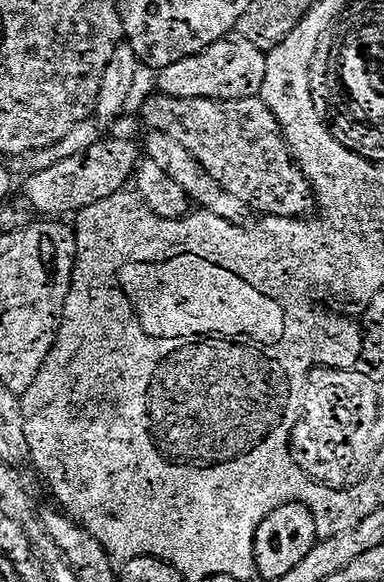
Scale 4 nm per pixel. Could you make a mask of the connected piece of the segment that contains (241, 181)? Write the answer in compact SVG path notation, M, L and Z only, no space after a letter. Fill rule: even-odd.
M160 95L146 100L143 117L151 130L164 131L174 137L174 141L191 153L226 193L238 197L249 212L257 211L260 217L294 218L308 211L309 200L307 203L300 192L301 180L292 179L294 165L282 146L281 136L266 124L259 123L243 102L169 99Z

